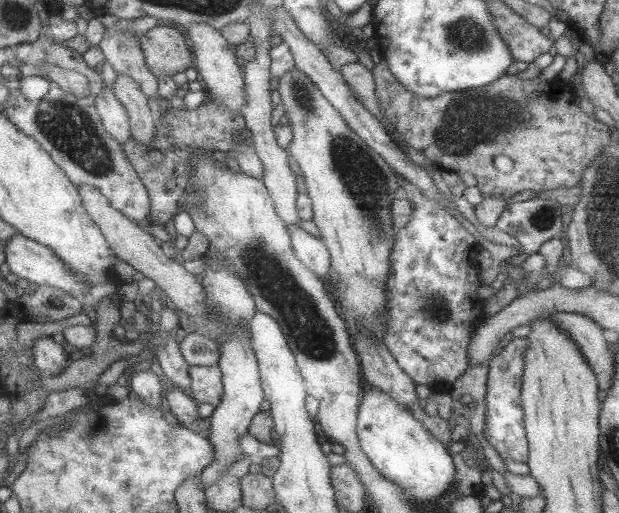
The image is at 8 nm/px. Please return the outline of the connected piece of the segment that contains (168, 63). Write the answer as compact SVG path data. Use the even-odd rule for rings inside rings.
M160 23L140 37L141 47L143 48L148 68L158 78L173 76L192 67L195 59L193 57L194 53L192 54L192 48L188 47L189 42L189 37L185 37L184 33L180 33L178 29L174 29L169 24Z

